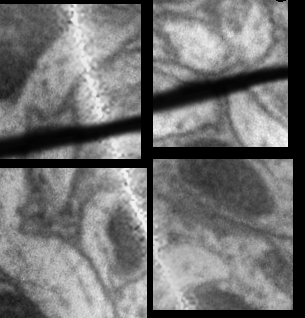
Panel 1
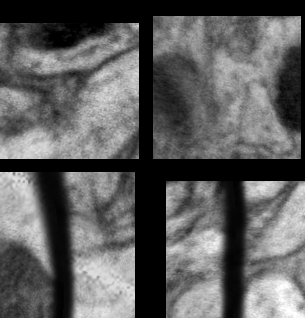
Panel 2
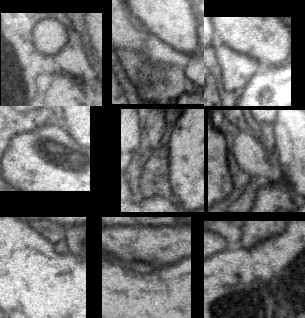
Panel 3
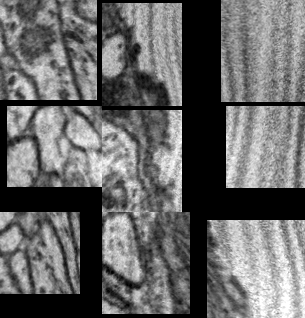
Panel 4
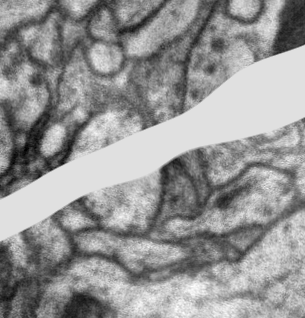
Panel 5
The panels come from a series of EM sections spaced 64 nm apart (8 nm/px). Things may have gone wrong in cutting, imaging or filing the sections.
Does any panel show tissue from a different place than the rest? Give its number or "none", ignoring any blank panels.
4

